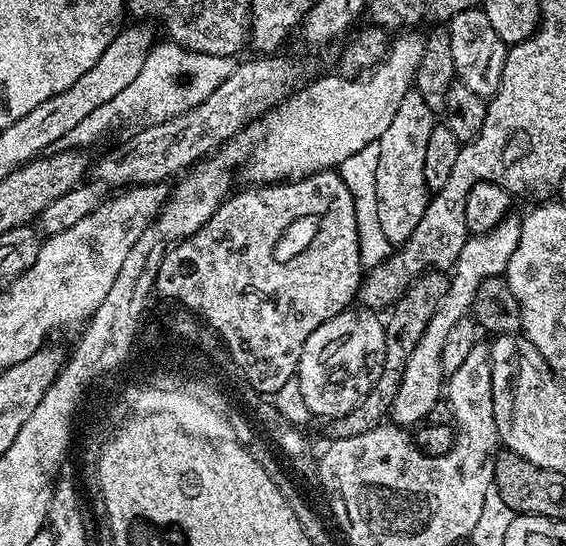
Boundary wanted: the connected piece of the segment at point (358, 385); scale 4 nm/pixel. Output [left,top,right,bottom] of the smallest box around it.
[295,308,385,420]

